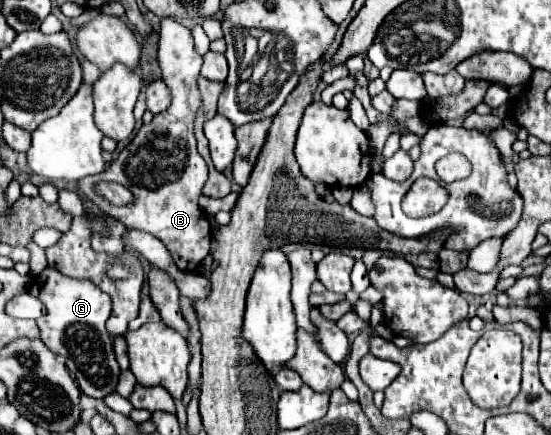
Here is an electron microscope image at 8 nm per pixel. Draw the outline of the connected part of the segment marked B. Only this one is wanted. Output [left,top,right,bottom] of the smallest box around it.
[80,18,212,272]

